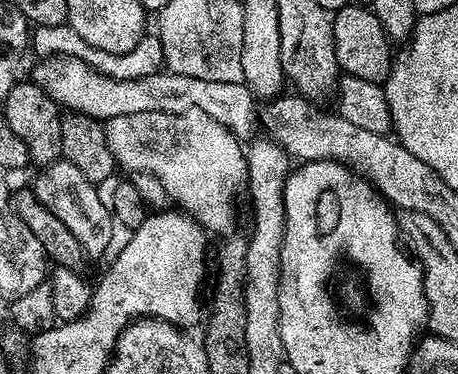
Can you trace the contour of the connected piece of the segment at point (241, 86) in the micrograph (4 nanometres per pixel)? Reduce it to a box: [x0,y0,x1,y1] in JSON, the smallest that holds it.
[32,56,258,140]

